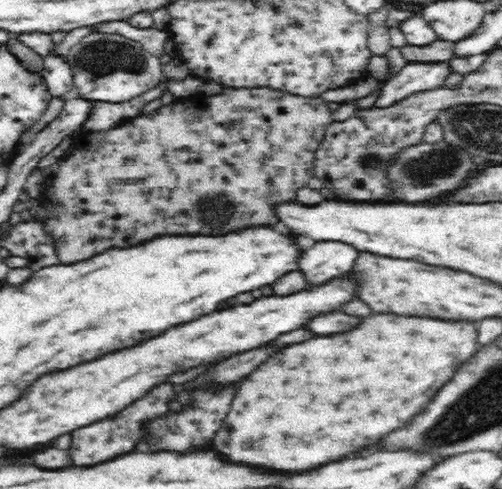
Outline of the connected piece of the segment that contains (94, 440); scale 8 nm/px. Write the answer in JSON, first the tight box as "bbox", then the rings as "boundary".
{"bbox":[68,382,175,467],"boundary":[[[162,382],[152,387],[148,393],[145,393],[140,399],[136,399],[134,403],[130,403],[128,407],[124,407],[120,413],[116,413],[112,417],[106,417],[102,421],[96,421],[92,425],[86,425],[82,429],[76,429],[72,433],[72,445],[68,449],[68,457],[70,457],[72,465],[76,465],[76,467],[92,467],[92,465],[110,461],[116,455],[132,449],[134,443],[136,443],[136,437],[140,437],[142,421],[152,419],[156,415],[163,416],[168,411],[168,407],[166,407],[168,401],[175,397],[174,384]]]}

